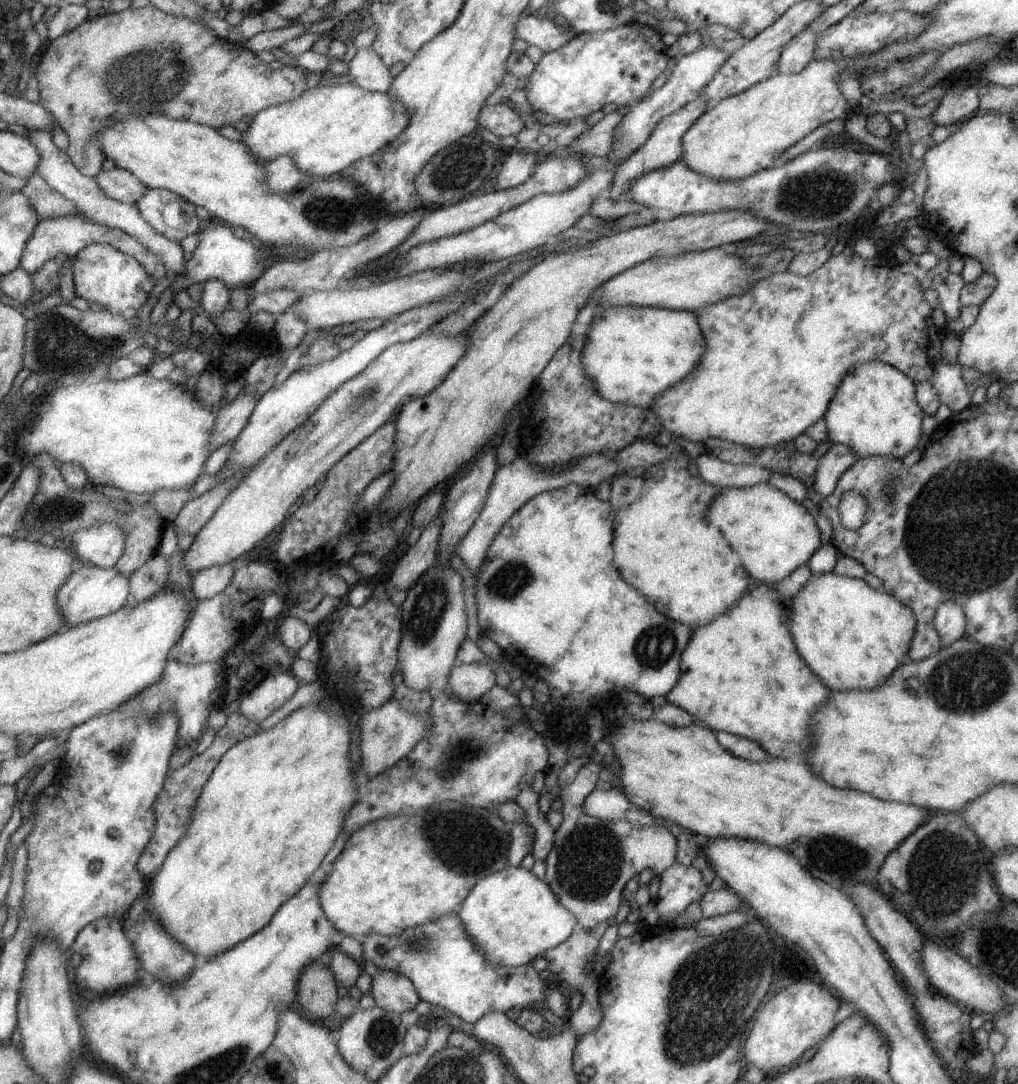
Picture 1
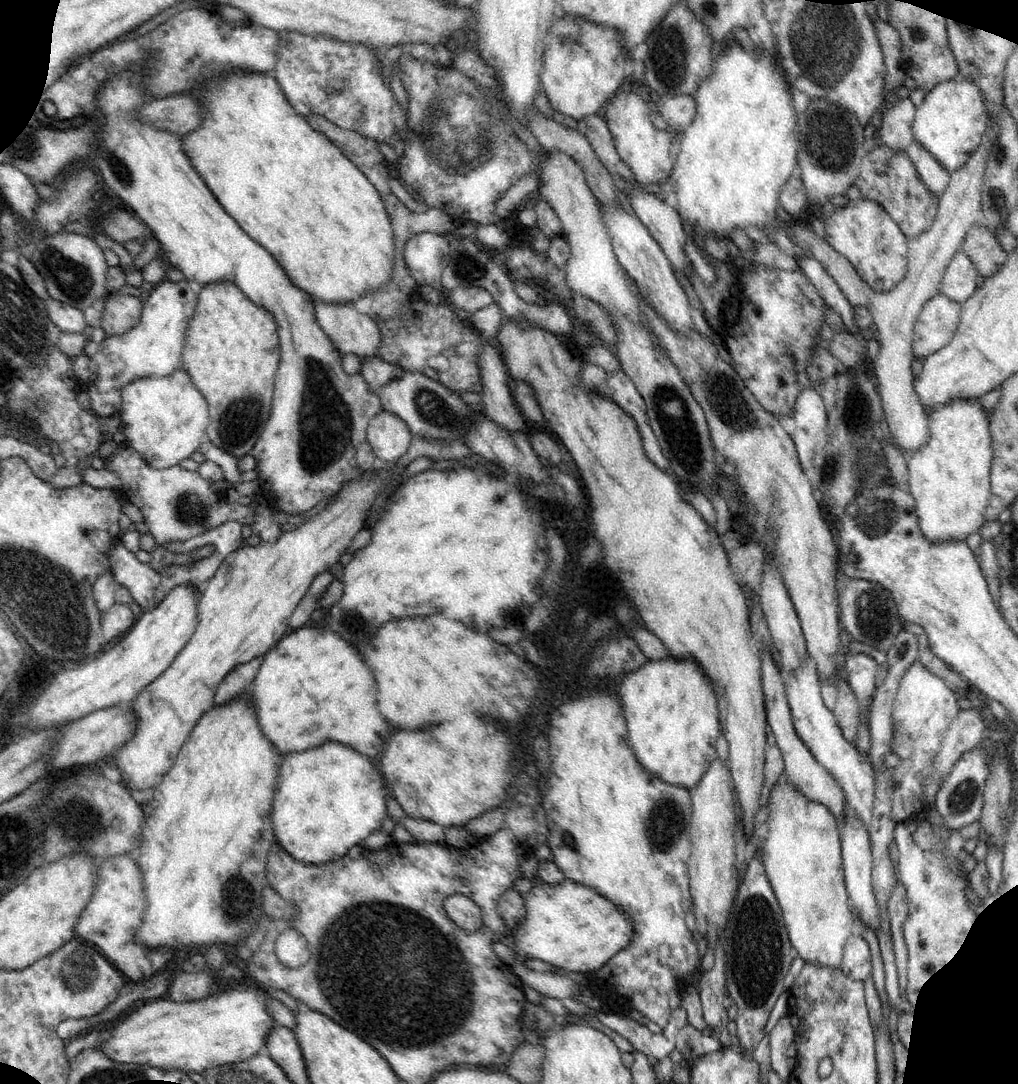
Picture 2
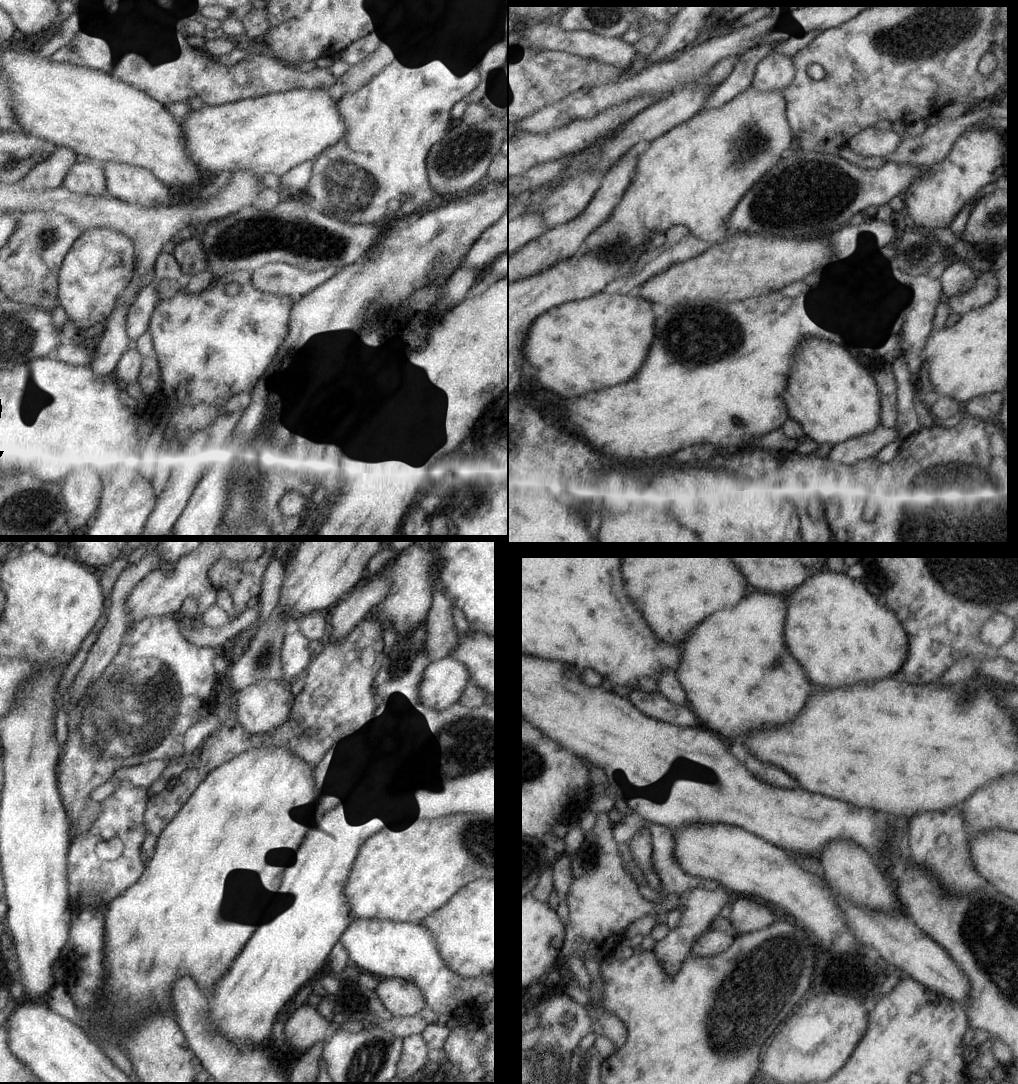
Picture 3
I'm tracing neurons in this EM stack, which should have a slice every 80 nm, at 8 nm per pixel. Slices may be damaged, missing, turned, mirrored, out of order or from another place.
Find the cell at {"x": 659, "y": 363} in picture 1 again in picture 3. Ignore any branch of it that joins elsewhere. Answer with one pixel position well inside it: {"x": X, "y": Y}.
{"x": 587, "y": 345}

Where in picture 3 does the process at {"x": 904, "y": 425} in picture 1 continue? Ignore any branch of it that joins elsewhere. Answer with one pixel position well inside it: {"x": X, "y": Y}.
{"x": 835, "y": 399}

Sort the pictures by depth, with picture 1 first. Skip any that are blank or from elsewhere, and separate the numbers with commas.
1, 2, 3

